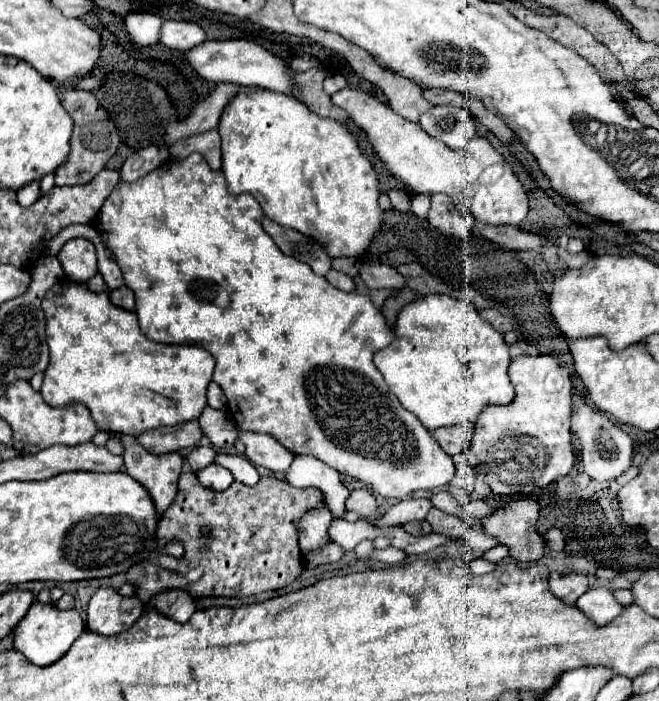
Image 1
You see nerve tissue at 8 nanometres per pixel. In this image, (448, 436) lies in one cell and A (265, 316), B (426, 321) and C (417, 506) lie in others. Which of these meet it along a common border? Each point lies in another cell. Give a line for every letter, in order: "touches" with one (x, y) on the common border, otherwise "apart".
A: touches (440, 445)
B: touches (453, 425)
C: apart

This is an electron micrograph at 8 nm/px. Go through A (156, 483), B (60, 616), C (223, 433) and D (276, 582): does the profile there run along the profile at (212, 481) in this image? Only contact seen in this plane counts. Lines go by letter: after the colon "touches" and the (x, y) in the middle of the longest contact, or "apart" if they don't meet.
A: apart
B: apart
C: apart
D: touches (209, 487)

